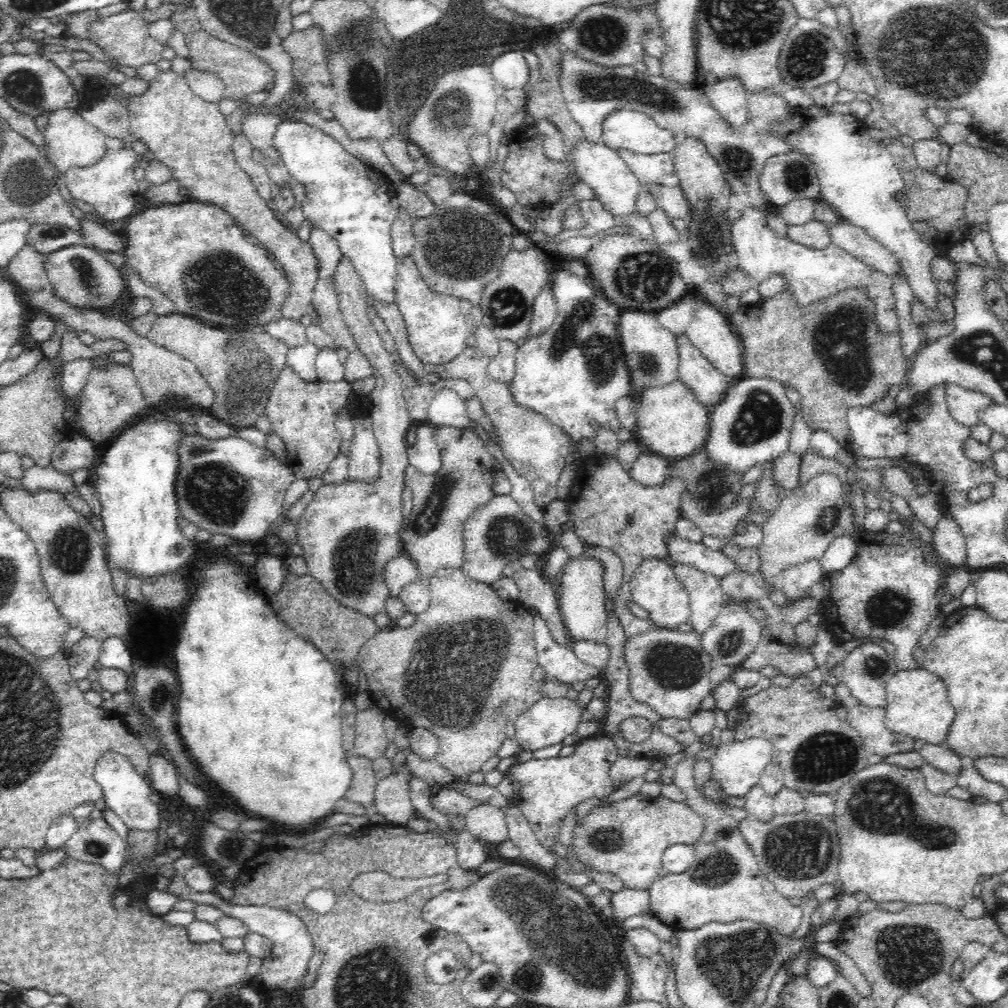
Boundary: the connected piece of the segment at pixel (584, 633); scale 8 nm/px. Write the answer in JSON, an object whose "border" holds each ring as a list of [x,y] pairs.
{"border":[[[584,554],[570,560],[560,576],[558,592],[560,592],[560,612],[564,618],[564,626],[572,642],[596,642],[606,644],[608,638],[608,614],[604,610],[604,586],[602,586],[602,564],[600,560],[588,560]]]}

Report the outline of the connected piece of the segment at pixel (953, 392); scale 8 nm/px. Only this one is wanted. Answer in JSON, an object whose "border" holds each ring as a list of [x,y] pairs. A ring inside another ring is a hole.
{"border":[[[944,384],[944,388],[946,388],[944,398],[950,418],[966,428],[978,424],[978,410],[992,404],[992,400],[986,394],[970,392],[966,388],[960,388],[958,384]]]}

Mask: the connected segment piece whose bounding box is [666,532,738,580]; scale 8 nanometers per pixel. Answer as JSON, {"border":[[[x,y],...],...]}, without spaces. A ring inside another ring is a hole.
{"border":[[[676,532],[670,538],[666,538],[666,548],[674,564],[686,564],[686,566],[698,568],[700,572],[712,574],[718,580],[738,570],[736,562],[724,556],[720,550],[710,550],[704,542],[696,544],[696,542],[684,540]]]}

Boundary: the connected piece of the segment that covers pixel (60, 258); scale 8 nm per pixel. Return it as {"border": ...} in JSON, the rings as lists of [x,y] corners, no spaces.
{"border":[[[88,246],[60,248],[52,254],[46,254],[44,264],[46,264],[48,278],[54,286],[54,294],[60,296],[60,300],[64,300],[72,306],[96,310],[100,314],[106,314],[106,316],[114,318],[114,312],[124,302],[132,300],[128,282],[122,276],[124,272],[120,272],[114,264],[106,262],[106,258],[94,248],[88,248]]]}

